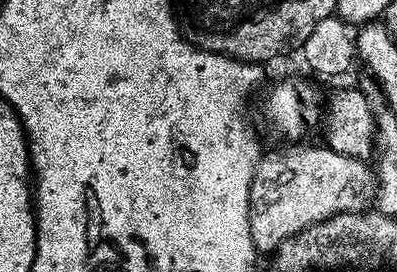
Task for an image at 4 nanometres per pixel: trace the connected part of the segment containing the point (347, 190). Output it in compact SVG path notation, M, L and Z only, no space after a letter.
M287 144L284 145L287 146L284 150L275 150L272 154L264 153L255 166L249 188L249 232L256 251L274 252L289 236L313 224L324 222L335 214L362 211L370 203L367 201L376 197L376 193L371 191L371 180L375 173L369 169L364 159L341 156L341 152L333 152L325 144L299 145L303 144Z

